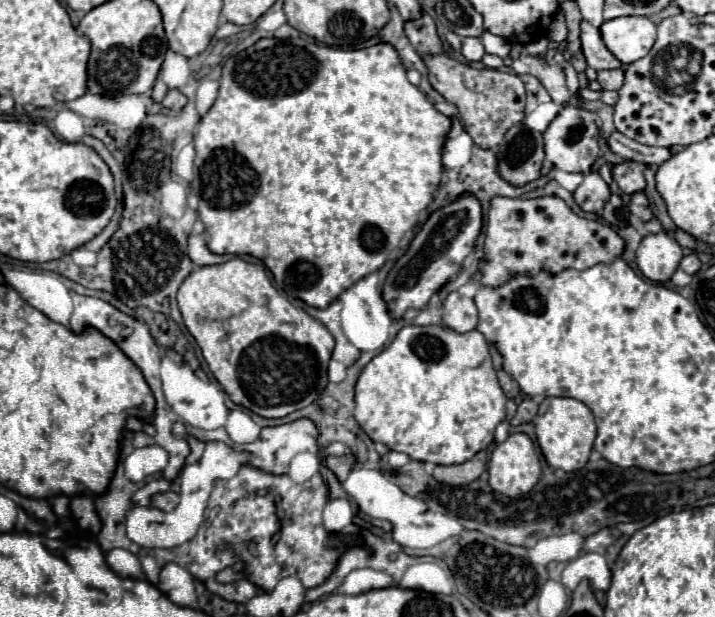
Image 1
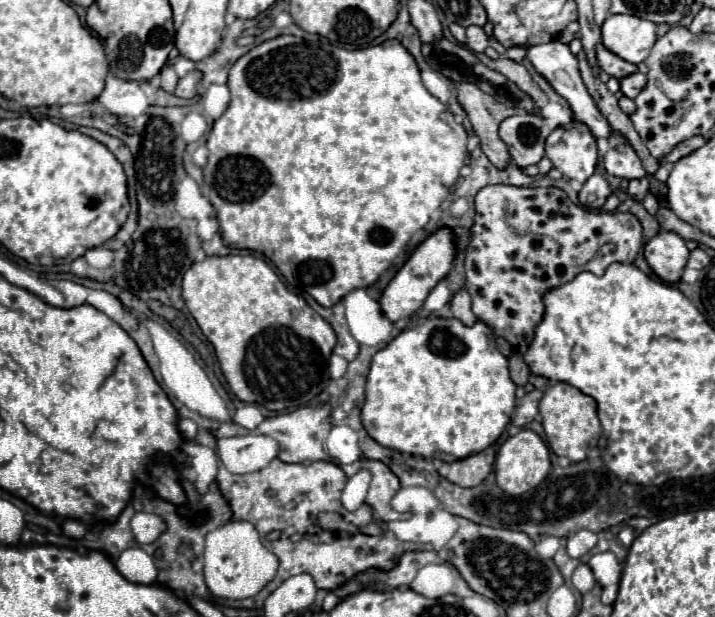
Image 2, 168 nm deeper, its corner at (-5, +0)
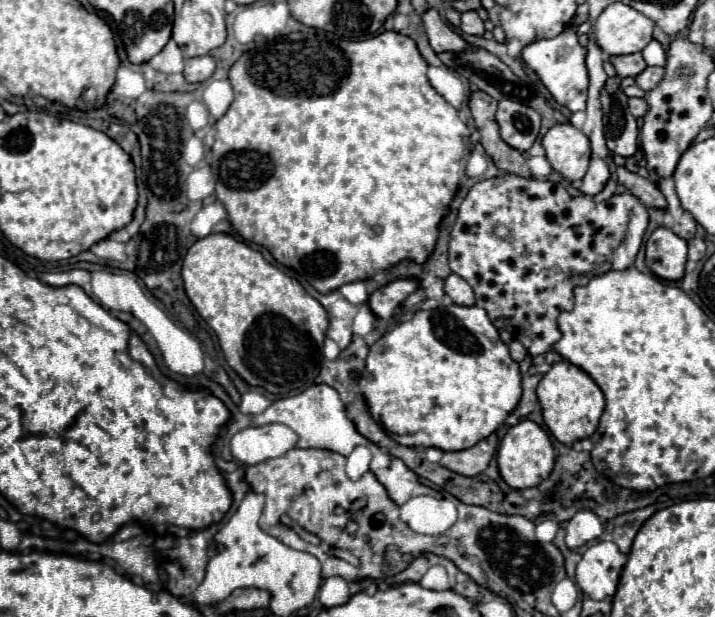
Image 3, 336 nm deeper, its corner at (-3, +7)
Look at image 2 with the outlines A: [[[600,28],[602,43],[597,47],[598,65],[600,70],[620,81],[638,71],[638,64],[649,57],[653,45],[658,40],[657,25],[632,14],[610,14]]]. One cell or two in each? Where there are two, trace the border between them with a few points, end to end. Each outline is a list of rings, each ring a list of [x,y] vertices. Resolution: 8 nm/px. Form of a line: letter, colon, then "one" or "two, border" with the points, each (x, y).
A: two, border (602, 42), (608, 49), (623, 59), (637, 65)

